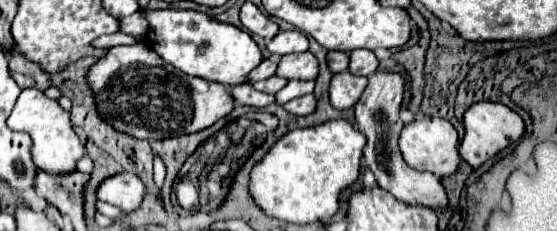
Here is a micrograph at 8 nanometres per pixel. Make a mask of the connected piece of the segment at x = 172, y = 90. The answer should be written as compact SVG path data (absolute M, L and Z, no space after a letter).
M146 43L112 47L88 73L100 117L114 129L138 139L168 139L198 133L224 119L234 109L234 97L224 85L190 77L166 63Z

